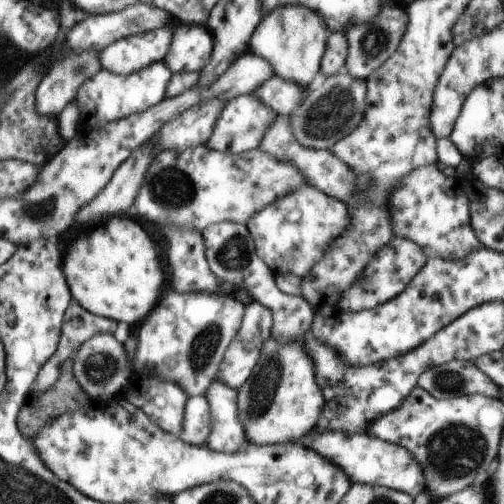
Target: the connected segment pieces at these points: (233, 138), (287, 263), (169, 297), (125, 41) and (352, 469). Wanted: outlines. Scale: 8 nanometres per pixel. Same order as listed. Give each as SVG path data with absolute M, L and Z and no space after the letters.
M253 93L237 96L226 101L226 106L214 124L212 136L206 142L206 146L210 150L228 152L228 154L242 154L257 149L263 144L264 134L274 124L277 116L278 114L272 108L268 108L264 102L260 102Z
M304 184L284 198L268 204L256 216L249 218L246 225L254 239L258 258L272 273L290 273L303 279L326 254L328 246L350 226L350 214L348 206L341 200Z
M172 288L170 294L164 293L155 304L154 312L146 318L138 332L138 348L134 354L134 373L152 372L154 376L162 376L168 382L176 382L188 397L202 396L208 386L216 379L224 352L234 340L242 324L246 306L233 294L220 295L216 292L178 293Z
M165 26L117 40L99 52L102 69L126 76L163 61L170 50L173 29Z
M340 430L310 431L306 436L302 436L299 442L304 448L310 448L318 456L322 456L322 458L330 460L332 464L336 464L352 483L380 485L405 492L411 497L415 497L425 490L426 482L420 464L400 444L384 442L384 440L368 433L365 435L346 434L346 432L340 432Z

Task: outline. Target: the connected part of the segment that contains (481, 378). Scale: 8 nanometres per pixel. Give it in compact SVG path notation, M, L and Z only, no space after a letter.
M450 360L428 368L420 374L416 387L427 390L438 400L462 394L501 398L500 388L473 361L468 360Z

